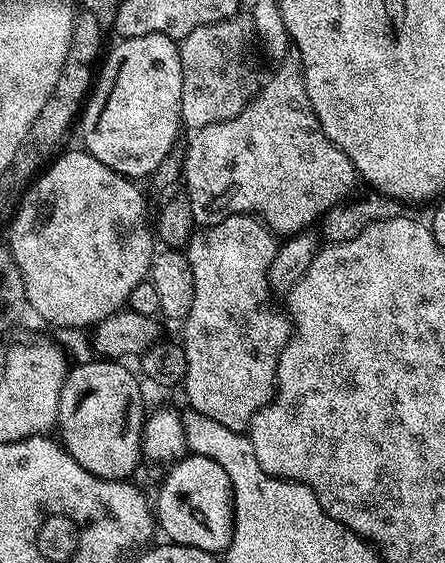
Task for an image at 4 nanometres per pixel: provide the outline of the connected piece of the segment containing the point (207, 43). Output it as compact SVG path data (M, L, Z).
M248 16L228 17L226 21L195 27L195 31L180 38L179 48L183 71L181 123L186 130L211 127L211 123L223 123L239 115L263 84L263 73L261 77L257 70L258 50L255 48L253 22Z

